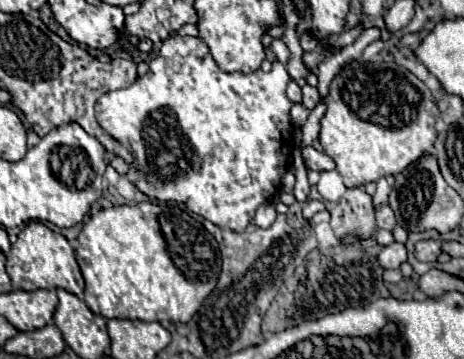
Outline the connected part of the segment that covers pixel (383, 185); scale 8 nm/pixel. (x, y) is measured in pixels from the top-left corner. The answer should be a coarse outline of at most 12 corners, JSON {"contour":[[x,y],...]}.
{"contour":[[386,178],[377,182],[374,209],[388,204],[391,188]]}

